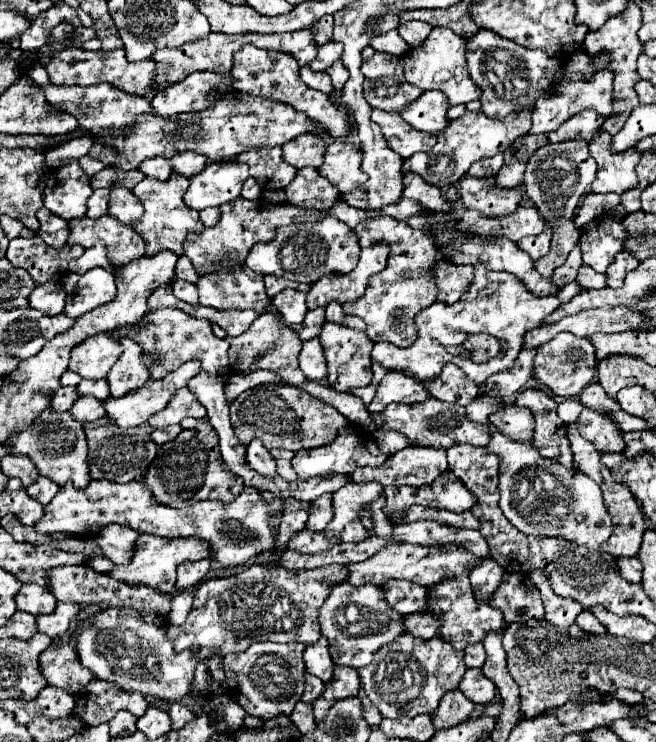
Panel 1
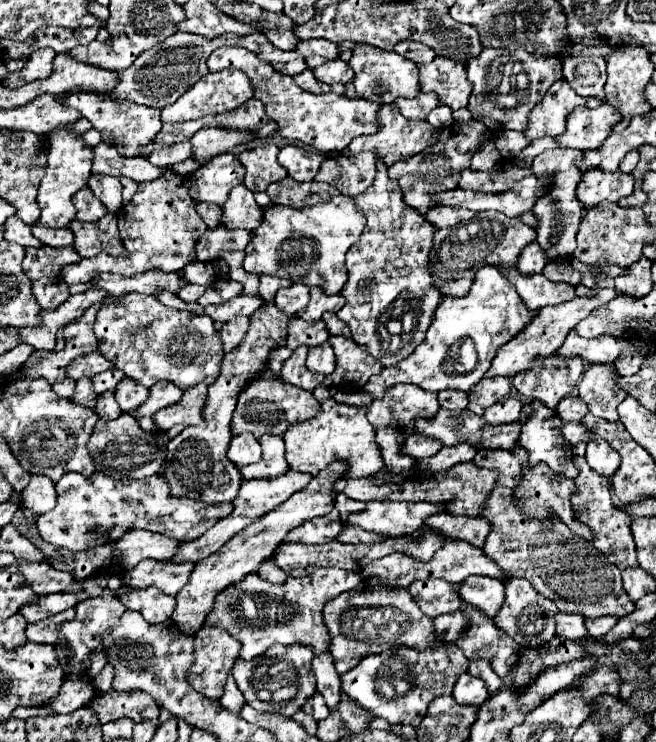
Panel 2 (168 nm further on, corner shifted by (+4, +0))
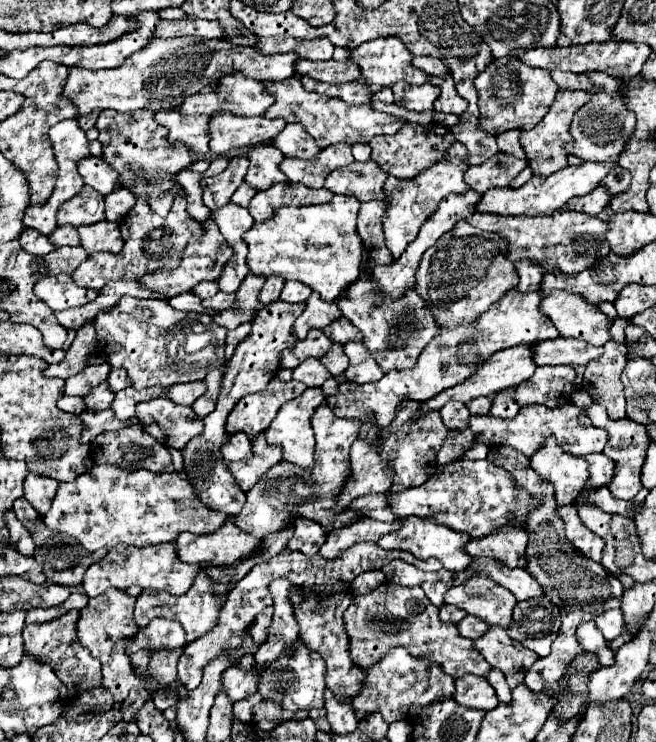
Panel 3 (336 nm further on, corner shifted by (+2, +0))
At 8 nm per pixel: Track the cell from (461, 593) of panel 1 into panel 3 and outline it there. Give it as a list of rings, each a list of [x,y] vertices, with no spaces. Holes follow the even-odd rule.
[[[490,627],[490,631],[482,639],[476,639],[474,645],[494,669],[500,669],[506,675],[512,689],[524,681],[526,671],[538,659],[534,651],[526,651],[518,641],[510,639],[502,627]]]

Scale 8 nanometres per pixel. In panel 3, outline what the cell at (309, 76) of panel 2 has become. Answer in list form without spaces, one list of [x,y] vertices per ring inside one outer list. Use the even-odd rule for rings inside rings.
[[[302,77],[300,81],[308,91],[316,91],[316,93],[322,93],[328,97],[338,97],[346,103],[370,103],[372,95],[374,95],[374,91],[366,83],[362,83],[362,79],[352,81],[352,83],[342,83],[342,85],[328,85],[328,83],[316,81],[312,77]]]

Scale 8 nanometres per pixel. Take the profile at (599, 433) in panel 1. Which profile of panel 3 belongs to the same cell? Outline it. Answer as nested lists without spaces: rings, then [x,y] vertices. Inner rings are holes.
[[[604,453],[586,455],[584,459],[588,461],[588,471],[590,471],[588,485],[590,487],[602,487],[602,485],[606,485],[610,481],[610,475],[614,473],[614,463],[610,463],[610,459],[606,459]]]

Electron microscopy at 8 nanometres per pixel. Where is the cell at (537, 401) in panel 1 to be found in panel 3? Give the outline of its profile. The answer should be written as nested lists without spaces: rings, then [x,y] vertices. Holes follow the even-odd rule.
[[[550,439],[550,443],[546,443],[546,447],[542,447],[542,451],[534,455],[534,459],[530,459],[530,465],[554,485],[558,505],[572,503],[580,495],[588,479],[586,461],[566,455],[566,451],[562,451],[554,443],[554,439]]]

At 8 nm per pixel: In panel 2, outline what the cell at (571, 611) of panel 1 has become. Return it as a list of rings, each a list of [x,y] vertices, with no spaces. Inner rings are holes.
[[[562,611],[556,613],[556,633],[560,637],[566,639],[582,639],[584,635],[588,635],[586,627],[584,627],[584,617],[582,615],[566,615]]]

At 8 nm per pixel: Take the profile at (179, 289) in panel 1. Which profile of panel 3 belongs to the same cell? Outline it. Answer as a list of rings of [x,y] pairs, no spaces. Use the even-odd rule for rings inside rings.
[[[202,281],[202,283],[198,283],[194,287],[194,295],[198,295],[200,299],[208,299],[208,297],[212,297],[218,291],[220,291],[220,287],[218,287],[216,281]]]

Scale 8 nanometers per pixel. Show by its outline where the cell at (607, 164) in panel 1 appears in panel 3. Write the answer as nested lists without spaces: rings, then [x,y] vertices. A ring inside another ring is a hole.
[[[596,187],[594,191],[590,191],[590,195],[586,195],[582,199],[572,199],[566,207],[570,211],[580,211],[590,217],[596,217],[604,211],[604,207],[608,203],[610,203],[610,195],[606,195],[606,191],[602,191],[602,187]]]

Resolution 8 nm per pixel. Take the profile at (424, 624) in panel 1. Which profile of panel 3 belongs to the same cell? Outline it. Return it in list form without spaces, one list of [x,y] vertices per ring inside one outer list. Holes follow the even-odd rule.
[[[466,615],[466,617],[458,623],[460,635],[462,635],[462,637],[468,637],[468,639],[480,639],[488,629],[490,629],[490,625],[484,623],[482,619],[474,617],[474,615]]]

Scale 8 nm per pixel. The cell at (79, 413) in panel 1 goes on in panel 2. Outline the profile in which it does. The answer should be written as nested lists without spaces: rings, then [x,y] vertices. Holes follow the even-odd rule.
[[[106,391],[106,393],[98,395],[98,397],[96,397],[96,407],[94,407],[94,411],[96,411],[96,415],[98,415],[100,419],[104,419],[104,421],[120,417],[122,411],[120,411],[120,405],[116,403],[116,399],[114,399],[114,391]]]

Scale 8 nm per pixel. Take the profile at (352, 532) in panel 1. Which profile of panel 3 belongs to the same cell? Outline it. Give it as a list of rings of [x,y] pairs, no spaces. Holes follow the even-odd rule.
[[[380,493],[380,495],[364,495],[364,497],[358,497],[352,501],[354,511],[362,511],[362,515],[370,517],[370,519],[376,519],[376,521],[396,521],[396,515],[390,511],[390,505],[388,505],[388,495],[386,493]]]

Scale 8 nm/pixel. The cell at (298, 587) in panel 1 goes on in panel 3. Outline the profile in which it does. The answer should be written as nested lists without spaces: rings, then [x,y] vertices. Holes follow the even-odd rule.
[[[338,583],[332,589],[330,597],[318,599],[318,597],[306,597],[300,607],[296,607],[296,619],[300,625],[300,635],[302,641],[306,643],[306,647],[310,651],[316,651],[322,655],[322,659],[326,661],[326,685],[330,687],[330,691],[334,691],[334,697],[338,701],[346,701],[346,699],[354,699],[366,681],[366,669],[354,665],[354,661],[350,659],[350,641],[348,635],[344,631],[344,611],[348,609],[352,601],[352,595],[348,591],[346,585]]]

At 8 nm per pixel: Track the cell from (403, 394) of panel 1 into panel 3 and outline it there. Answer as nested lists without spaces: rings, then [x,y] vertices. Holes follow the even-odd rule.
[[[410,401],[402,403],[402,407],[398,409],[398,419],[390,427],[386,427],[386,431],[380,431],[382,457],[392,461],[392,489],[390,491],[404,491],[410,487],[420,487],[436,471],[436,453],[444,445],[448,431],[442,425],[438,411],[432,411],[426,417],[418,417],[420,405],[422,403],[410,403]],[[412,417],[418,417],[418,419],[410,423]]]

